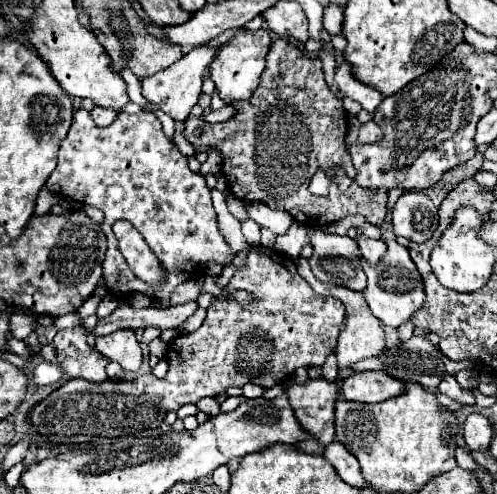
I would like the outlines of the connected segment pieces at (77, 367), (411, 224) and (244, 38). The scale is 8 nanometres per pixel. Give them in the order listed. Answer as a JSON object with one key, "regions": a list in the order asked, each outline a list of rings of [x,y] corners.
{"regions":[[[[83,327],[59,331],[53,339],[57,361],[65,373],[85,381],[105,381],[105,367],[109,363],[97,349],[87,345],[87,333]]],[[[405,191],[393,207],[393,233],[415,243],[433,237],[437,229],[437,207],[425,193]]],[[[239,29],[227,43],[219,47],[215,61],[211,63],[211,77],[217,85],[221,99],[231,103],[237,99],[249,99],[253,95],[255,87],[259,85],[259,77],[265,69],[265,55],[269,47],[271,47],[271,37],[269,37],[269,31],[265,29],[259,29],[259,31]]]]}

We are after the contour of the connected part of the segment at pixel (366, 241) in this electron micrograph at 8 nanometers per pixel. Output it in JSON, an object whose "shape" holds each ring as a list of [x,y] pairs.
{"shape":[[[357,229],[357,245],[359,245],[359,249],[361,249],[361,255],[363,255],[371,265],[377,265],[377,263],[379,263],[379,257],[387,251],[387,247],[383,245],[383,241],[369,239],[367,235],[363,235],[361,229]]]}

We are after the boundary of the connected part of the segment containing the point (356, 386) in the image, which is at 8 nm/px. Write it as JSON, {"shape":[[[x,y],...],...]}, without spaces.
{"shape":[[[383,371],[353,373],[341,381],[341,391],[347,401],[381,403],[405,391],[405,383],[389,377]]]}

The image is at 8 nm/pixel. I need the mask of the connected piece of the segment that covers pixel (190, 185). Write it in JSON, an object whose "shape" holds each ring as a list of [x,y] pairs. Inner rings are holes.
{"shape":[[[77,109],[73,125],[59,147],[57,167],[45,187],[57,195],[93,205],[105,213],[103,233],[107,235],[109,249],[103,261],[103,277],[111,295],[117,299],[141,291],[153,301],[161,301],[163,307],[169,307],[171,291],[195,271],[199,273],[201,269],[197,267],[207,261],[225,265],[231,257],[231,251],[217,229],[217,215],[211,205],[211,191],[205,177],[187,167],[187,157],[177,149],[173,139],[165,137],[161,121],[149,111],[139,111],[135,115],[119,113],[109,127],[97,127],[89,111]],[[119,219],[129,221],[157,255],[167,273],[163,285],[153,287],[141,279],[133,279],[111,231],[113,223]]]}

